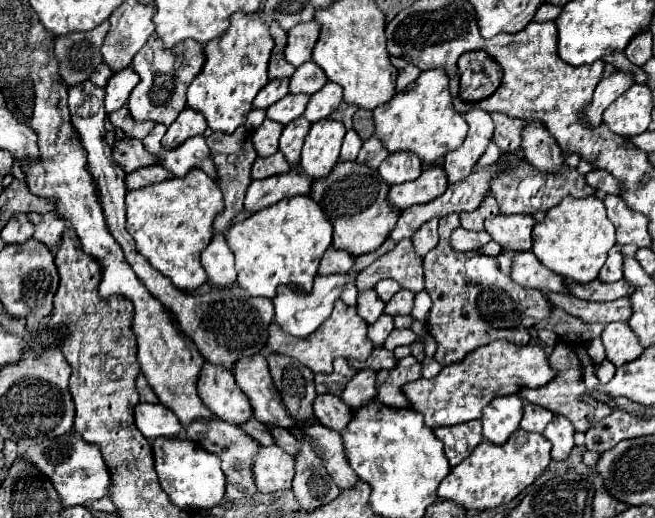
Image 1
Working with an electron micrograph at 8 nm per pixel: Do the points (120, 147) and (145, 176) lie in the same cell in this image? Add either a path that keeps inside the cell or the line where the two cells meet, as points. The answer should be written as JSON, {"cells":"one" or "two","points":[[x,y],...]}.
{"cells":"two","points":[[126,174],[133,173],[133,171],[137,171],[137,169],[140,169],[141,167],[150,167],[151,165],[160,164]]}

